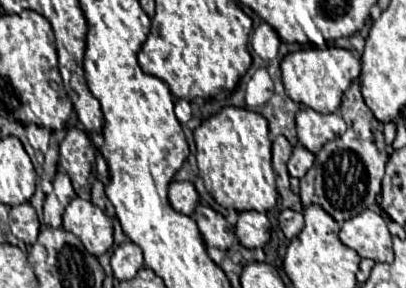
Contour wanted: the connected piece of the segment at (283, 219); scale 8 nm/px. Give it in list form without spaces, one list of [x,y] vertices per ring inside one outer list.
[[[283,209],[281,215],[279,215],[279,225],[281,225],[285,237],[291,241],[291,239],[295,239],[295,237],[301,233],[301,229],[305,227],[305,219],[303,219],[303,215],[297,213],[297,211]]]

